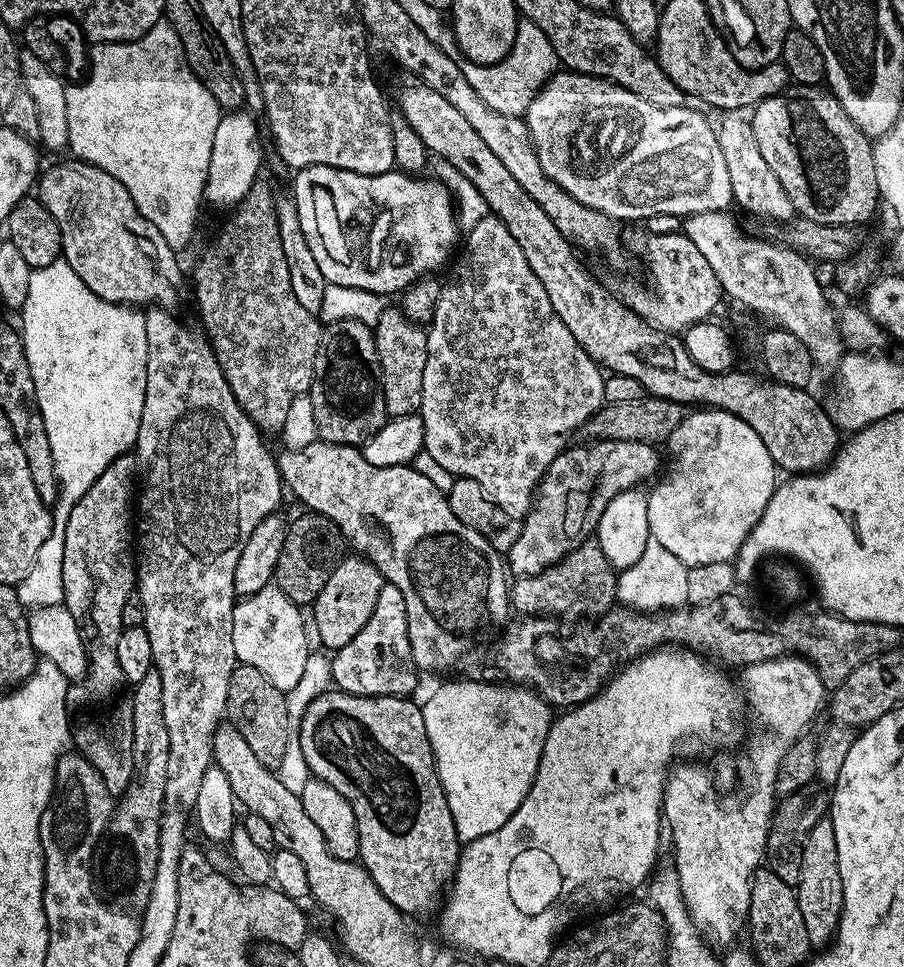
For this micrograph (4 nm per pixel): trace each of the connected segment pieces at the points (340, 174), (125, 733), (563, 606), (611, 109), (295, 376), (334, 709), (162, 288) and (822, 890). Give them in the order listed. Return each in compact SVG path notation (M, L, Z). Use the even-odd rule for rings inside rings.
M310 166L309 168L299 169L295 173L296 185L290 188L291 195L296 197L298 206L298 218L302 222L302 234L306 234L306 242L310 242L310 250L314 250L314 258L318 262L318 270L322 270L324 279L330 284L338 286L350 286L358 290L370 290L381 294L399 294L405 288L409 288L415 280L427 277L435 268L440 268L444 263L449 263L454 249L458 244L458 225L456 223L457 209L454 207L454 201L450 189L445 184L441 184L439 179L420 180L419 175L409 174L399 170L383 172L377 176L367 176L351 172L345 168L335 168L334 166Z
M131 453L115 459L66 514L66 524L62 526L63 604L79 628L88 660L88 675L68 685L69 737L75 751L98 770L113 798L119 798L125 792L133 776L132 701L127 697L111 700L126 682L118 663L118 639L123 628L122 607L138 582L134 524L130 522L130 512L134 510L132 478L135 478L137 468L136 457Z
M589 538L538 575L513 579L510 584L510 604L515 611L517 608L517 613L525 616L599 618L617 603L617 575L617 569L606 562L606 554L600 545Z
M560 70L553 74L545 84L540 88L540 93L536 95L528 106L527 112L523 113L523 119L528 124L529 134L531 136L532 145L536 150L538 162L542 166L542 170L555 182L559 188L566 190L566 194L573 196L578 202L582 202L582 206L590 206L594 210L598 210L611 217L617 222L625 222L624 220L640 220L640 222L647 222L650 218L654 218L654 214L674 214L681 218L687 218L694 214L706 214L707 212L722 212L733 207L734 201L732 199L732 187L730 186L730 170L726 170L726 158L722 158L722 146L718 146L718 138L716 137L716 130L711 119L707 120L700 112L695 112L691 106L683 106L681 108L659 108L652 102L646 101L645 98L638 97L637 94L632 94L630 90L623 89L622 86L612 84L608 80L603 80L601 77L587 76L584 73L572 72L567 70Z
M263 182L252 185L252 189L246 194L246 198L235 208L227 213L228 221L220 228L220 233L209 242L196 264L196 308L200 311L200 320L204 323L203 331L206 339L212 345L212 352L216 356L218 366L222 366L222 374L238 402L238 406L255 422L261 430L267 428L280 428L288 420L296 399L303 397L312 387L312 367L314 358L318 354L318 342L320 341L321 321L313 313L306 311L294 298L294 290L290 287L290 270L286 270L286 254L282 254L282 242L278 234L278 218L276 217L276 196Z
M329 690L318 698L314 698L310 706L306 706L306 714L298 722L298 728L300 728L298 739L302 746L302 758L306 758L309 773L317 780L330 782L330 786L334 786L334 790L338 790L338 794L342 794L342 798L346 798L346 802L350 802L350 806L354 809L354 818L358 822L359 863L363 864L370 878L374 878L378 890L382 890L382 894L386 894L388 901L408 918L424 916L432 907L435 909L441 903L446 892L446 885L456 875L456 863L459 862L462 851L462 841L454 826L454 814L450 814L450 806L446 802L446 794L438 778L434 754L430 750L430 738L426 738L424 709L414 701L415 699L402 696L355 696L349 692Z
M67 159L62 161L61 164L54 165L53 168L45 167L39 173L38 198L46 206L46 210L50 210L50 214L54 214L54 222L58 222L58 230L62 234L62 258L68 263L70 270L74 270L74 274L78 274L78 278L82 278L82 282L86 282L86 286L90 286L90 290L94 294L98 294L98 298L102 298L111 304L159 306L169 310L175 309L177 307L175 305L176 299L180 296L180 264L176 261L176 256L178 256L177 249L172 248L170 242L166 242L166 238L162 238L162 234L158 234L154 222L147 220L136 209L134 198L130 198L130 190L126 190L126 186L122 186L122 182L118 182L118 178L114 178L114 174L106 174L106 170L102 170L93 164L87 164L85 160Z
M831 819L819 820L814 830L806 834L806 846L802 846L802 878L794 885L798 906L802 910L802 922L806 922L806 934L810 934L813 946L824 946L836 935L836 927L842 914L842 874L838 874L838 842L834 842L834 826Z

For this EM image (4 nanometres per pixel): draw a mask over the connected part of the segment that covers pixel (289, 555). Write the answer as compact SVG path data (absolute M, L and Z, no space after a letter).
M315 514L303 515L289 523L286 542L282 542L282 554L278 557L274 584L295 604L308 606L318 598L322 586L326 586L326 578L330 578L345 555L346 541L333 520Z

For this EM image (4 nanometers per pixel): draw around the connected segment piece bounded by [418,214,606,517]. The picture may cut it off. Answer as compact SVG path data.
M490 214L478 222L466 233L462 240L462 247L451 265L452 277L443 281L440 289L440 297L434 306L432 323L427 325L428 334L428 357L426 358L426 370L422 370L422 406L420 407L419 416L424 423L424 447L423 451L430 454L443 467L443 469L452 472L454 477L469 476L486 490L494 502L498 502L506 511L518 517L523 517L528 509L532 506L532 497L536 495L537 487L541 480L548 473L549 466L558 458L558 454L564 451L568 435L572 431L580 430L587 420L594 415L606 403L604 399L604 381L605 373L599 364L578 346L574 334L566 330L566 322L554 314L554 306L550 306L550 298L546 295L546 290L542 287L542 282L538 282L538 274L530 270L526 262L526 254L522 254L522 246L511 242L503 242L502 225L500 219L495 214Z

